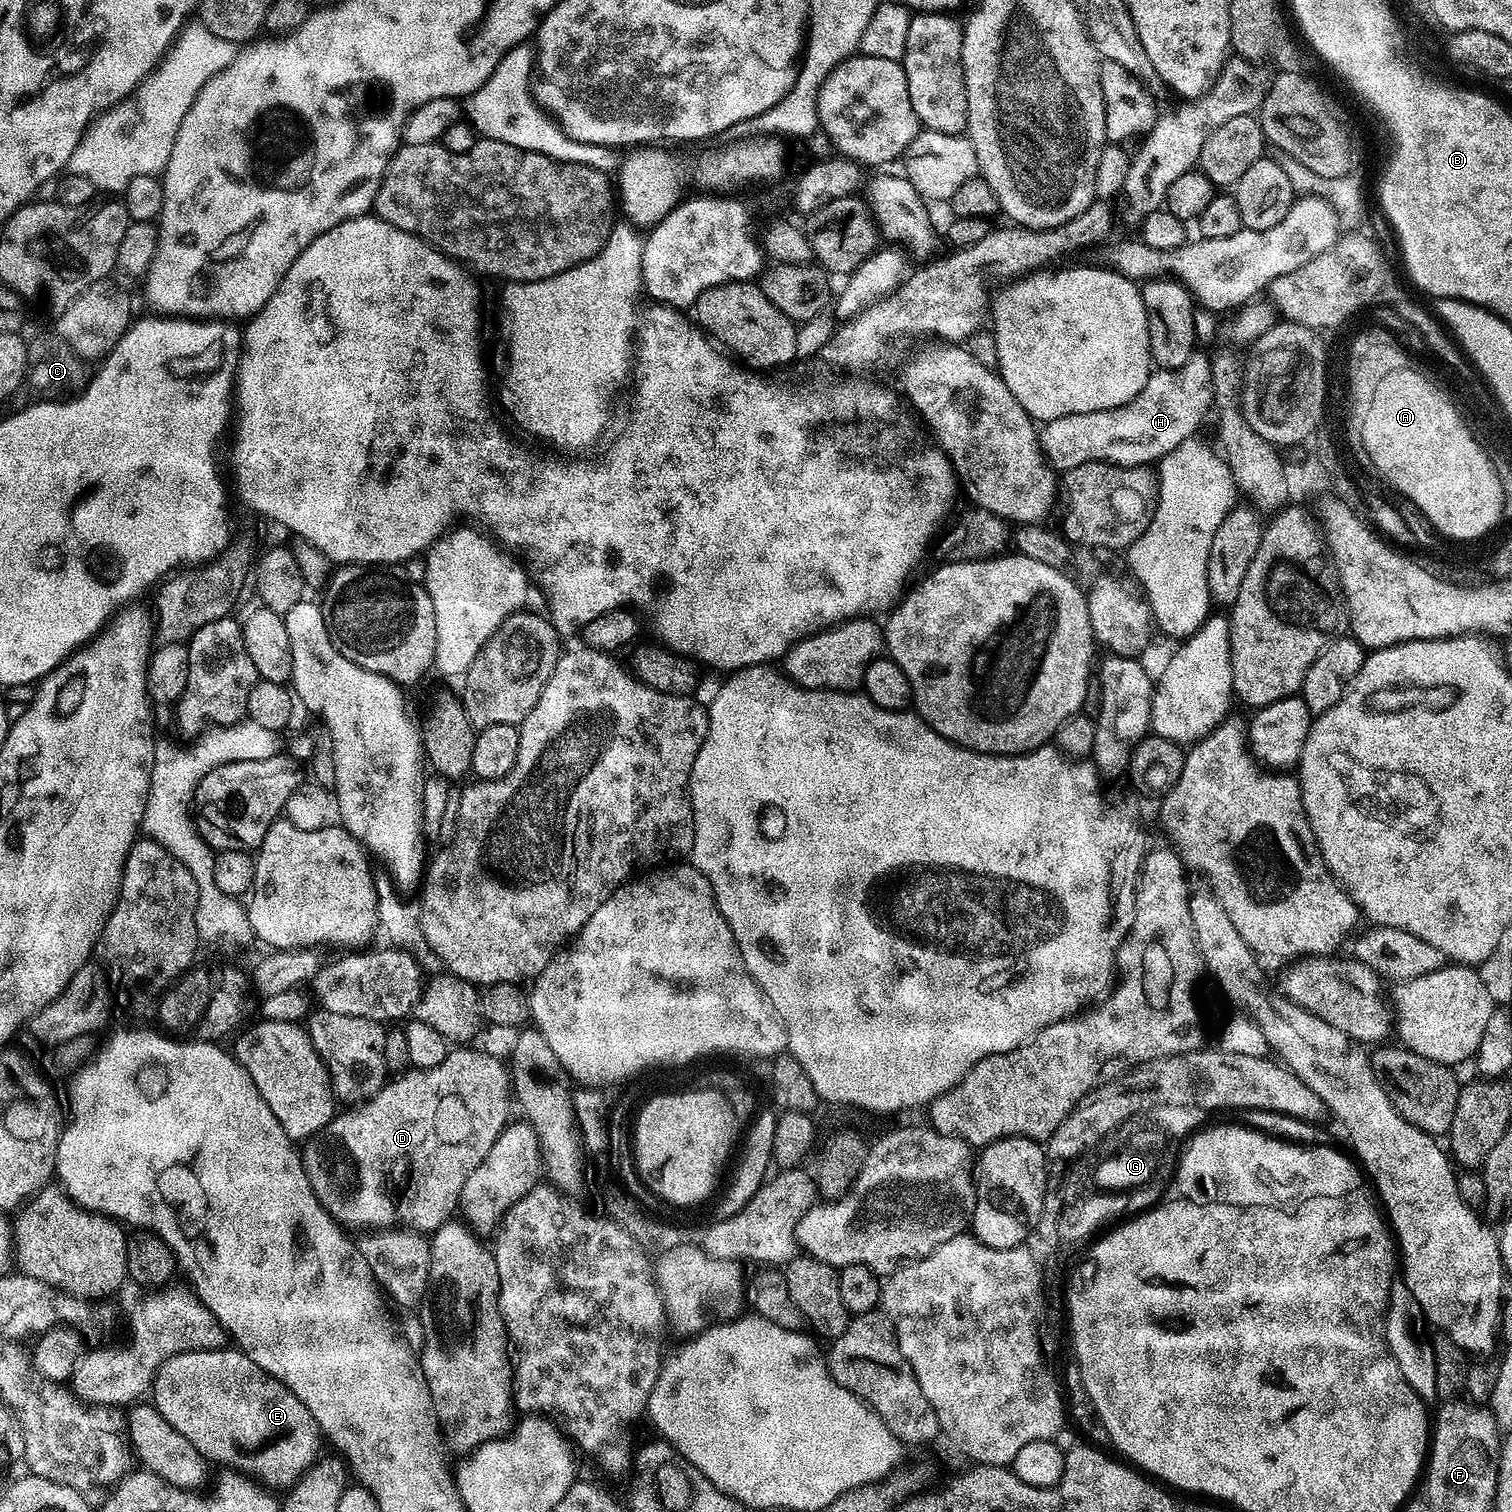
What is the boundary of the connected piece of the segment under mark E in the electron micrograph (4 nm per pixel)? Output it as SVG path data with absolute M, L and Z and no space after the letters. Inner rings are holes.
M235 1346L183 1352L170 1358L156 1372L150 1400L162 1418L166 1418L166 1422L170 1422L170 1426L174 1426L174 1430L178 1430L178 1434L182 1434L182 1438L186 1438L186 1442L190 1442L205 1460L213 1465L228 1464L224 1466L272 1490L287 1489L296 1484L321 1455L322 1433L310 1410L306 1410L303 1402L281 1380L274 1379L258 1366L258 1362Z

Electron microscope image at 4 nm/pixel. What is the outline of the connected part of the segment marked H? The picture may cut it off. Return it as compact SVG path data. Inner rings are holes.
M1192 352L1180 368L1153 371L1142 390L1128 404L1120 404L1110 410L1072 412L1047 421L1039 435L1052 468L1065 472L1092 461L1120 468L1145 467L1195 437L1214 406L1214 364L1202 352Z

